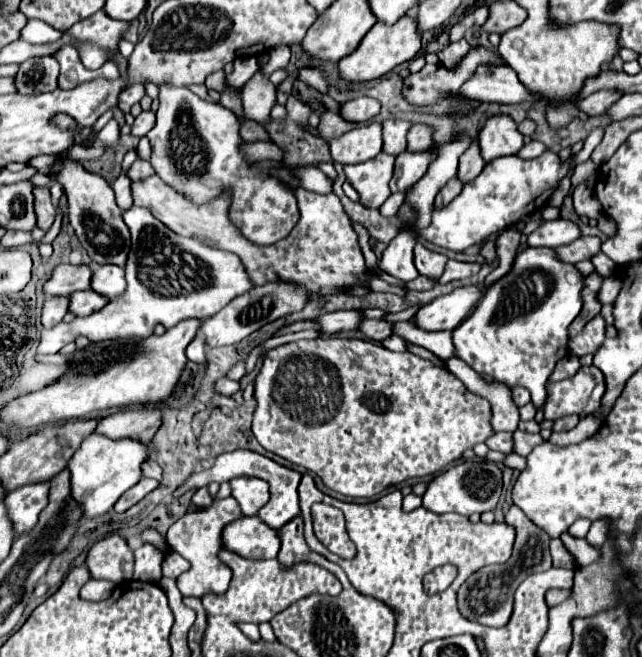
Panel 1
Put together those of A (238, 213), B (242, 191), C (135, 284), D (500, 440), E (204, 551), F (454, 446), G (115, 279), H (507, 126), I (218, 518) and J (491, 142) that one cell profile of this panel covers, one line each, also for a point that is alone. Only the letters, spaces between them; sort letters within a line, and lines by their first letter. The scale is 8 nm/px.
A B
C
D
E I
F
G
H J

